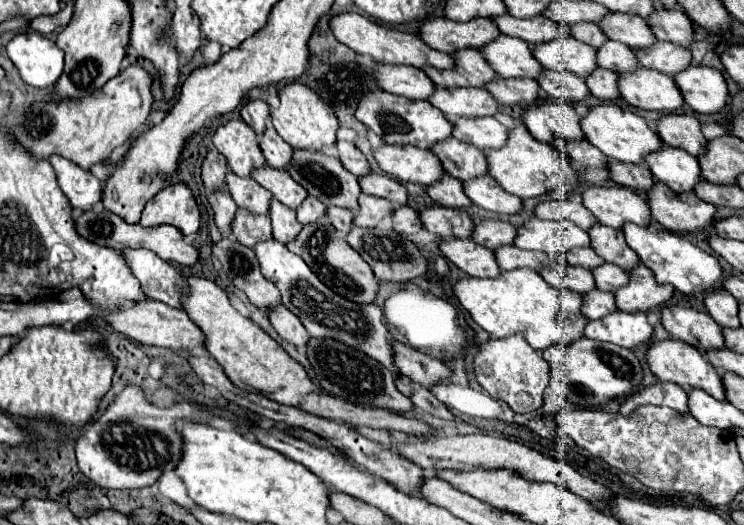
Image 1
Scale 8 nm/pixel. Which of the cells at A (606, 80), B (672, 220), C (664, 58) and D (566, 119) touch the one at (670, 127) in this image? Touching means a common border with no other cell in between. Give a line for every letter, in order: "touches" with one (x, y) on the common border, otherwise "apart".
A: apart
B: apart
C: apart
D: apart

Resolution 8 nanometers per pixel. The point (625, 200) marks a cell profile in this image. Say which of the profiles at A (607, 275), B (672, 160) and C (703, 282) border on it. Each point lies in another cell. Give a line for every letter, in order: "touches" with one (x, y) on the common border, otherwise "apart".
A: apart
B: apart
C: touches (635, 223)

